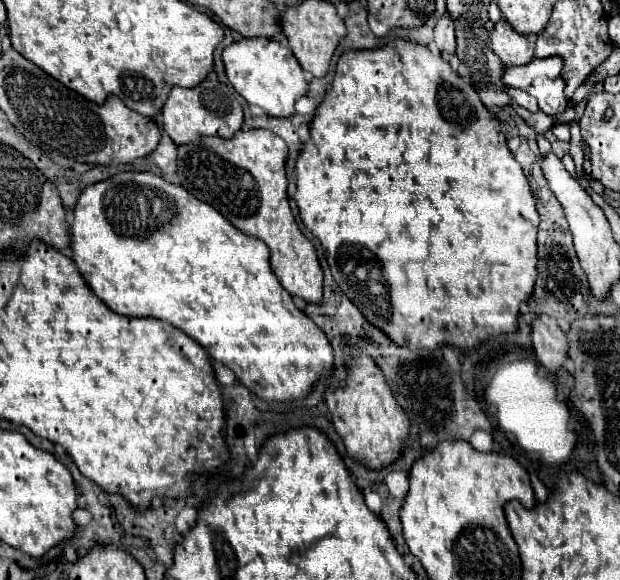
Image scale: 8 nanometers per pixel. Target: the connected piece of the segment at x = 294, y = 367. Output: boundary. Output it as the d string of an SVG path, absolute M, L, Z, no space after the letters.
M118 173L112 179L100 181L96 185L90 185L82 191L82 195L78 197L76 209L74 209L74 223L72 223L72 253L74 253L74 263L78 265L82 277L86 279L86 283L90 285L90 289L118 315L126 315L126 317L154 317L154 319L162 319L168 321L170 325L178 327L182 333L186 333L188 337L192 337L196 343L200 343L214 361L230 367L238 381L250 389L258 399L262 401L294 401L294 399L304 399L314 391L314 385L318 383L320 377L330 375L334 369L334 351L330 341L326 341L326 333L312 323L312 319L302 313L294 301L292 295L286 293L286 289L280 285L280 281L276 279L272 267L270 267L270 251L266 247L266 243L242 235L242 231L238 231L236 227L232 227L226 219L222 219L222 215L218 211L214 211L214 207L210 207L208 203L202 203L200 199L196 199L194 195L190 195L182 185L174 185L164 181L160 175L156 173Z

